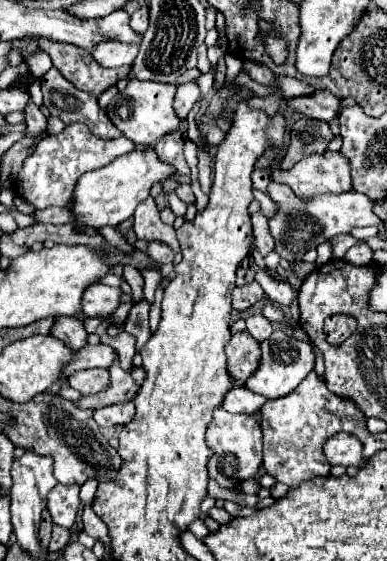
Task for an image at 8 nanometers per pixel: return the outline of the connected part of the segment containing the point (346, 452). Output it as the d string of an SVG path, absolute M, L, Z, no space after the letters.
M337 433L325 443L325 457L331 465L343 465L343 467L363 467L365 455L363 455L363 443L349 435L349 433Z

